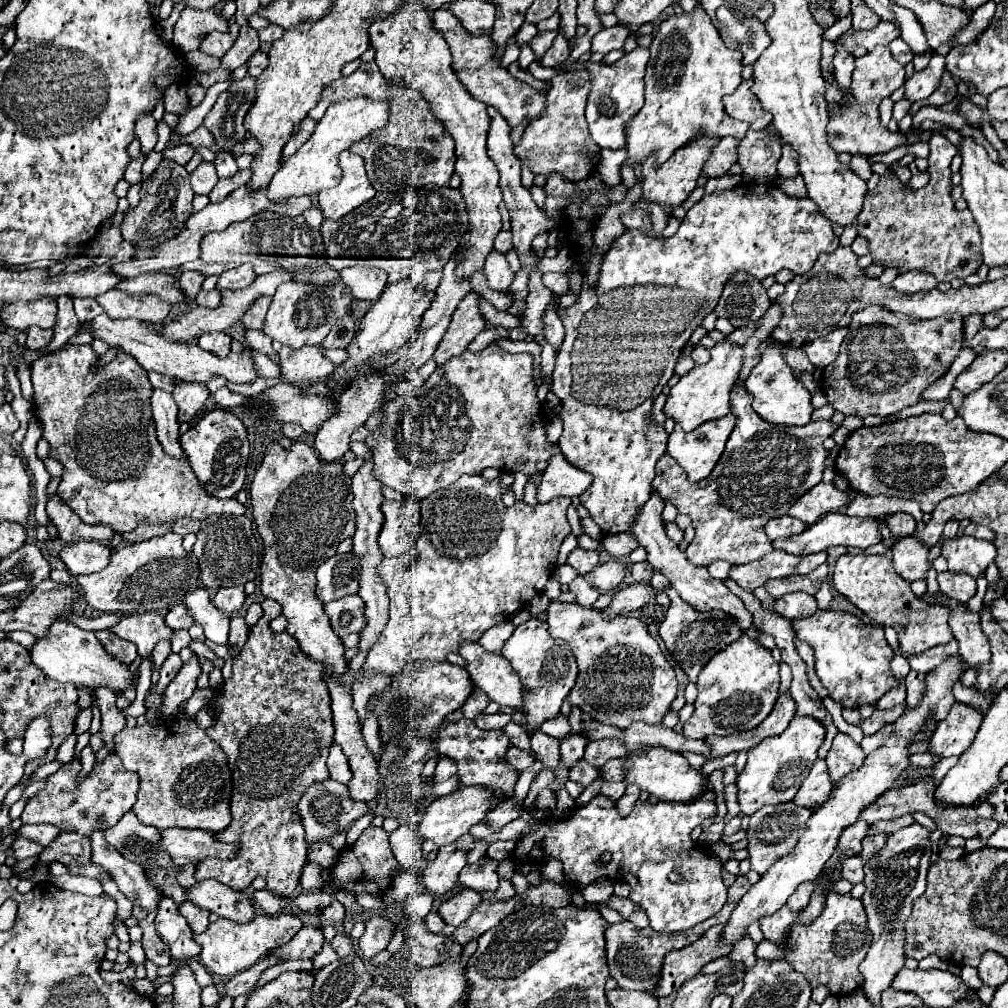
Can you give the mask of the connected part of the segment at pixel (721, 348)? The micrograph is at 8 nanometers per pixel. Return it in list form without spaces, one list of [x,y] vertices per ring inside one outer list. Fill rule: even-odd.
[[[728,338],[716,342],[712,348],[708,348],[708,352],[710,352],[710,362],[706,362],[704,366],[696,366],[686,376],[682,376],[680,382],[672,388],[664,406],[664,412],[670,414],[686,432],[694,430],[702,422],[720,418],[730,412],[730,402],[728,402],[730,388],[738,380],[744,362],[744,348],[730,342]]]

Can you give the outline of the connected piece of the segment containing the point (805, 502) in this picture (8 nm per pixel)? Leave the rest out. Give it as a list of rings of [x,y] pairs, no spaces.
[[[820,482],[818,486],[814,486],[814,490],[808,490],[792,508],[790,508],[790,516],[798,518],[806,524],[814,524],[818,522],[824,514],[840,510],[844,506],[850,504],[851,499],[848,491],[838,490],[832,482]]]

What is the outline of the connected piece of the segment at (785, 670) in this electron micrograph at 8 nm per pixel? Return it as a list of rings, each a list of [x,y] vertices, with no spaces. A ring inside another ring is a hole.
[[[784,662],[780,664],[780,688],[779,694],[783,694],[784,692],[788,692],[790,688],[790,683],[792,681],[792,673],[791,668]]]

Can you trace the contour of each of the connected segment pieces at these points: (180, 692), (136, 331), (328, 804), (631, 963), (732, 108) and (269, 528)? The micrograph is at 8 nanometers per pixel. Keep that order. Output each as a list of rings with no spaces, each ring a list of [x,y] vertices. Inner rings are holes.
[[[194,654],[190,658],[190,662],[186,662],[178,676],[168,684],[168,688],[164,690],[164,708],[162,708],[162,714],[164,716],[174,716],[178,714],[178,706],[182,700],[188,700],[192,696],[192,692],[196,690],[196,678],[202,674],[202,668],[200,668],[200,660],[198,656]]]
[[[100,314],[94,320],[80,324],[78,330],[90,330],[94,338],[104,340],[110,346],[124,348],[128,354],[132,354],[138,360],[140,366],[144,366],[144,370],[154,370],[158,374],[170,374],[174,378],[180,378],[182,382],[206,384],[210,380],[210,376],[224,376],[224,378],[228,378],[228,382],[244,384],[244,382],[252,382],[258,376],[248,350],[244,350],[242,354],[230,354],[228,358],[218,358],[218,356],[202,350],[196,344],[186,344],[186,342],[174,344],[174,342],[164,340],[162,336],[158,336],[154,324],[130,322],[130,320],[112,320],[106,314]]]
[[[326,780],[326,782],[322,782],[318,786],[310,786],[310,790],[306,790],[306,794],[298,802],[298,810],[302,814],[306,840],[308,844],[314,844],[320,840],[328,840],[338,832],[344,832],[344,828],[348,828],[354,820],[358,820],[360,816],[364,816],[368,812],[368,804],[354,802],[350,798],[348,786],[342,786],[336,780]]]
[[[738,876],[736,882],[728,888],[728,900],[724,904],[724,908],[714,914],[714,918],[708,918],[706,922],[700,922],[698,926],[692,926],[690,930],[684,930],[684,932],[678,932],[678,934],[666,934],[666,932],[656,932],[652,930],[650,926],[648,928],[642,928],[642,930],[636,930],[636,926],[632,926],[632,922],[618,922],[618,924],[610,924],[606,930],[604,930],[604,938],[606,938],[606,958],[608,958],[608,966],[610,966],[610,976],[618,982],[618,986],[622,990],[644,990],[644,992],[650,992],[650,986],[654,986],[654,982],[658,980],[658,970],[662,966],[662,958],[666,952],[670,950],[676,950],[676,948],[684,948],[688,944],[692,944],[694,940],[698,940],[708,928],[716,926],[716,924],[724,924],[738,898],[742,898],[742,894],[746,894],[746,890],[750,888],[750,882],[746,876]]]
[[[752,78],[744,80],[734,94],[728,94],[724,98],[724,110],[732,118],[748,122],[750,128],[762,130],[762,128],[770,126],[772,118],[770,118],[770,112],[762,110],[756,94],[752,92],[752,84],[754,84]]]
[[[294,442],[290,452],[284,450],[280,444],[270,444],[266,450],[266,456],[252,480],[250,486],[250,500],[252,500],[252,516],[258,528],[258,534],[262,538],[264,556],[260,564],[260,590],[266,598],[272,598],[282,604],[282,614],[288,618],[286,632],[294,636],[302,650],[310,654],[316,662],[322,662],[324,666],[330,666],[334,674],[346,672],[346,660],[344,660],[344,646],[342,640],[332,632],[330,622],[324,614],[322,602],[316,596],[316,576],[314,570],[336,554],[338,544],[352,536],[356,530],[356,514],[352,508],[354,494],[350,490],[350,476],[344,474],[342,462],[322,462],[314,448],[306,442]]]

